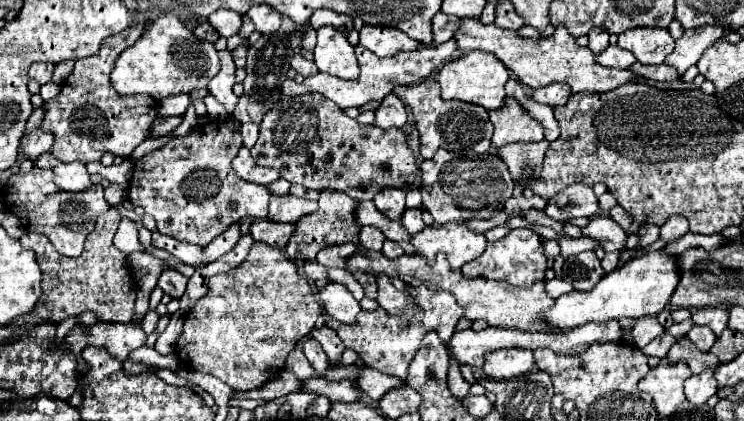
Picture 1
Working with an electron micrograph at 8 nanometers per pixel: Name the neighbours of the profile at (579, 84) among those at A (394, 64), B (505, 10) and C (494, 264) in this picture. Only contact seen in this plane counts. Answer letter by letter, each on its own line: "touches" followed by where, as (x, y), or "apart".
A: touches (455, 44)
B: touches (505, 28)
C: apart

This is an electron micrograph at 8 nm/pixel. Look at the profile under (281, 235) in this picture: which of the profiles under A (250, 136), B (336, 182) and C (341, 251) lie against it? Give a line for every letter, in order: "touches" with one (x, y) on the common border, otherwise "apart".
A: apart
B: apart
C: apart

